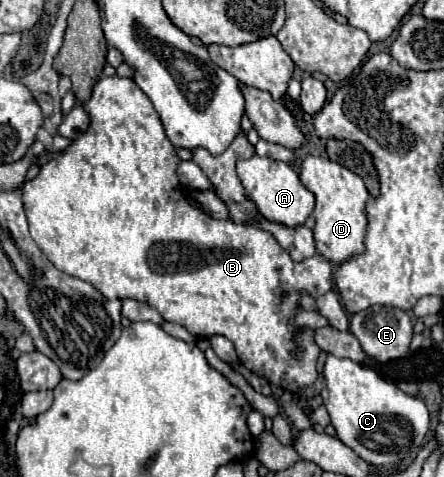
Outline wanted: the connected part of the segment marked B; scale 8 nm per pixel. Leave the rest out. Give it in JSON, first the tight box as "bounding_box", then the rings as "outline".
{"bounding_box":[23,77,333,393],"outline":[[[101,77],[95,87],[93,87],[93,95],[89,101],[83,103],[85,111],[91,117],[89,129],[79,135],[71,147],[67,147],[63,151],[63,155],[59,155],[57,159],[51,159],[47,165],[41,167],[39,175],[31,181],[27,181],[23,185],[23,205],[25,205],[25,213],[27,213],[27,221],[29,221],[29,233],[35,239],[35,243],[39,245],[39,249],[47,255],[47,259],[63,273],[71,275],[71,277],[79,277],[83,281],[89,281],[97,291],[101,291],[107,299],[119,297],[131,297],[141,301],[141,297],[145,297],[145,301],[155,307],[161,317],[165,321],[175,321],[183,327],[187,327],[193,335],[197,337],[211,337],[211,335],[223,335],[227,337],[237,351],[237,359],[243,367],[247,367],[251,373],[267,379],[271,385],[277,387],[289,387],[289,391],[297,393],[305,387],[311,387],[317,379],[317,357],[321,353],[319,345],[315,343],[313,335],[315,331],[309,327],[301,327],[297,329],[291,319],[299,313],[299,301],[303,295],[311,295],[311,297],[321,297],[327,291],[333,289],[333,269],[331,263],[321,257],[321,255],[313,255],[309,259],[303,259],[301,263],[295,263],[291,259],[291,255],[275,241],[275,237],[269,231],[257,229],[257,227],[249,227],[249,225],[235,225],[233,221],[219,221],[209,217],[207,213],[203,213],[201,209],[197,209],[195,205],[187,203],[185,193],[179,189],[179,179],[177,179],[177,163],[179,157],[175,155],[175,147],[169,143],[165,129],[161,127],[161,119],[153,109],[153,103],[149,103],[149,97],[137,87],[137,83],[133,83],[133,79],[127,77]]]}

